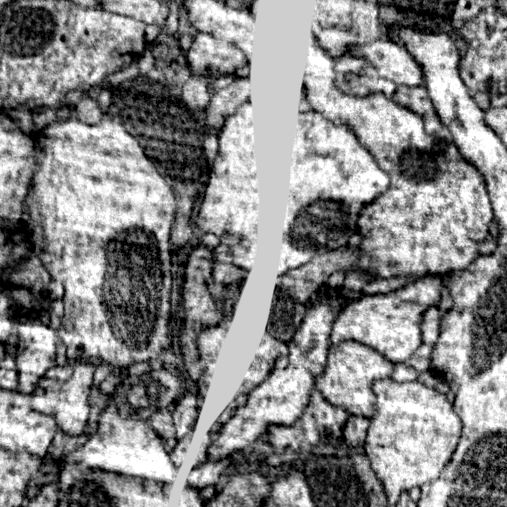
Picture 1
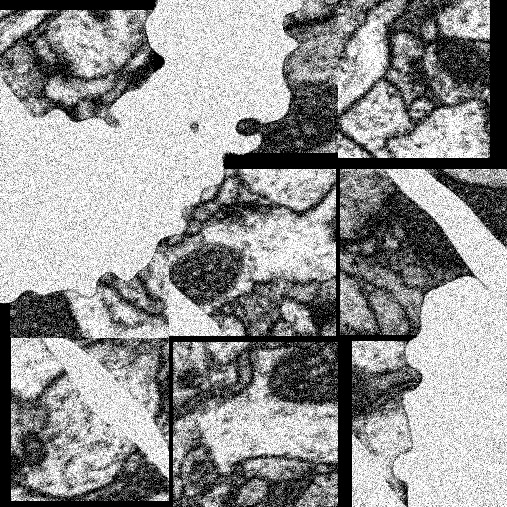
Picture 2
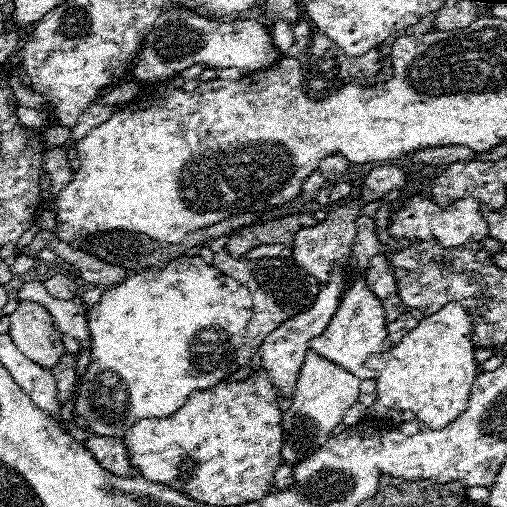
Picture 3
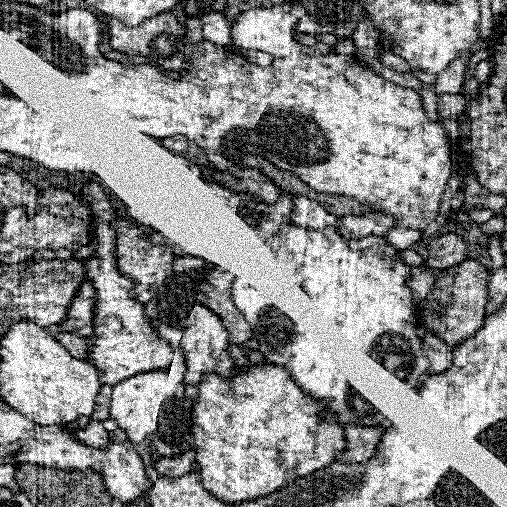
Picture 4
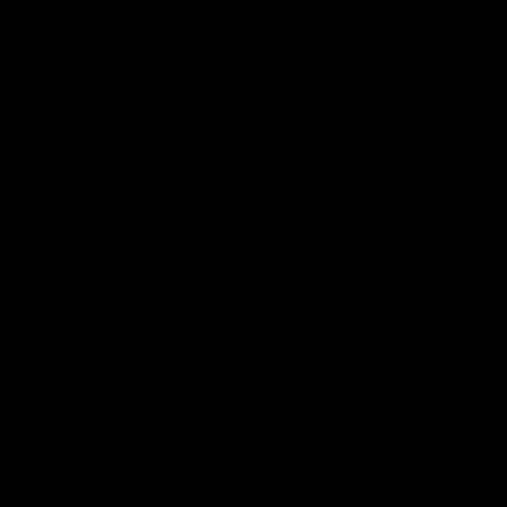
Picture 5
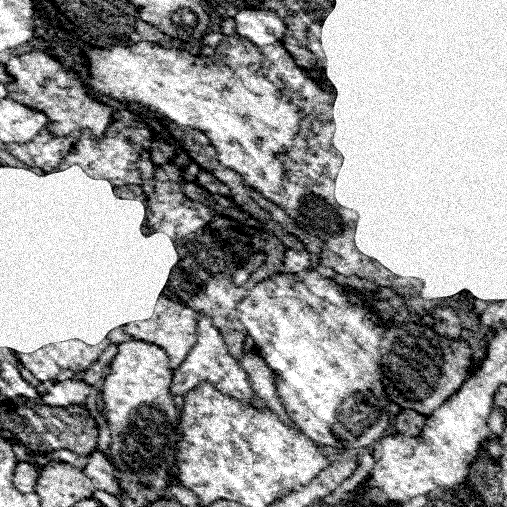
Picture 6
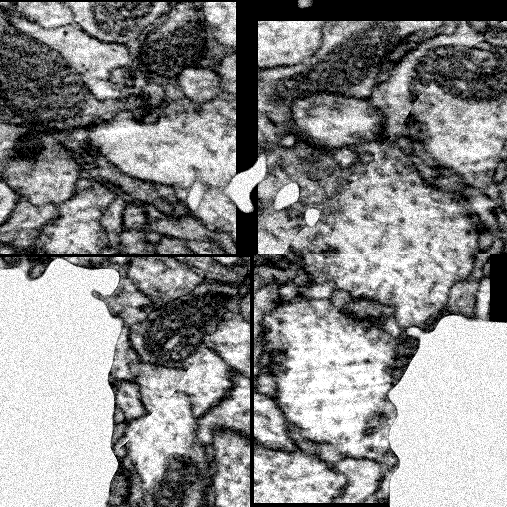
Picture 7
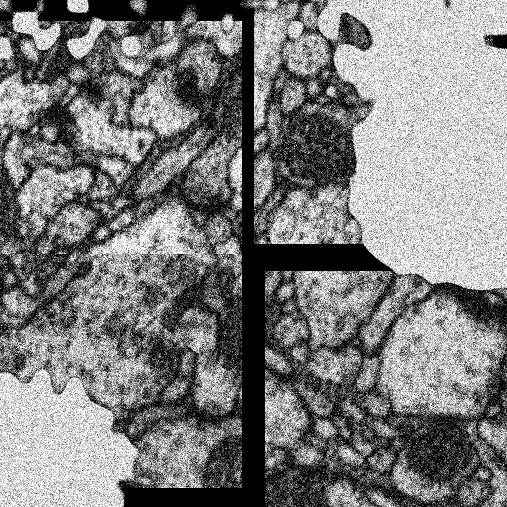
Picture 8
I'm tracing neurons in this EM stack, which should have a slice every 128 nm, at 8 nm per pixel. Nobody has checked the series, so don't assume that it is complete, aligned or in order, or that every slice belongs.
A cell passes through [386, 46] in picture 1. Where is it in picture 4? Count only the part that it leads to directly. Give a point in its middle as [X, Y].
[503, 283]

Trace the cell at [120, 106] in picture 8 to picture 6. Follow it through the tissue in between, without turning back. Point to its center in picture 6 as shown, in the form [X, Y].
[44, 152]

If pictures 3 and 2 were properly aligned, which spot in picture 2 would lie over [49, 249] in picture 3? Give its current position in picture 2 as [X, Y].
[396, 240]

